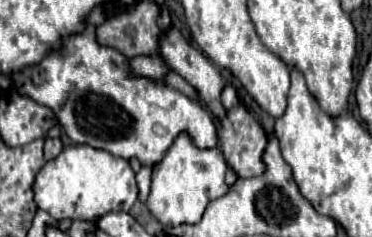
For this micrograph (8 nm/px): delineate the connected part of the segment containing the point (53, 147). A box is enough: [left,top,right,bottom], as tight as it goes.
[45,138,63,160]

